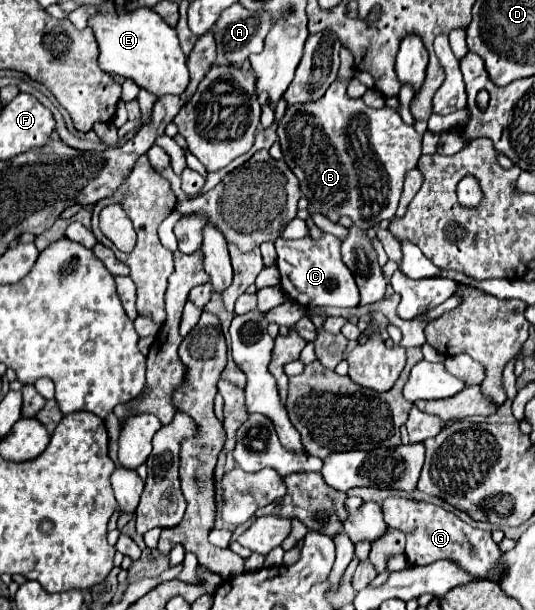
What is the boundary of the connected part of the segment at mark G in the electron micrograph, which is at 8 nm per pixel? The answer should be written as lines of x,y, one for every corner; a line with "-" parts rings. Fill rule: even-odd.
389,497
383,501
383,515
389,527
399,529
407,535
407,561
409,565
429,565
437,559
449,559
459,563
469,575
475,577
491,577
491,581
499,581
503,575
503,551
493,541
489,531
475,529
469,523
461,521
455,513
445,511
433,503
413,501
405,497

